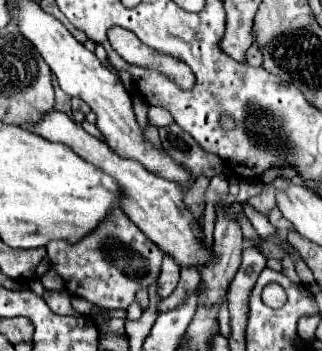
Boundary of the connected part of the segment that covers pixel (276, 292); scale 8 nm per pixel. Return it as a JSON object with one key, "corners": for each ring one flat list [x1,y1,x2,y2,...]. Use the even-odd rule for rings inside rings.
{"corners":[[272,282,272,295,264,295,264,304,273,309,281,308,286,301,286,292,278,283]]}

